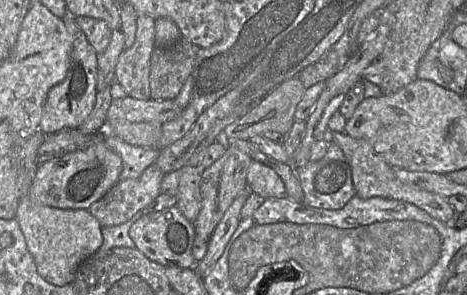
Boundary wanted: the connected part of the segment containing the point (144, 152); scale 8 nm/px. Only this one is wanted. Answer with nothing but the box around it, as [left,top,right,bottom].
[105,135,160,180]

